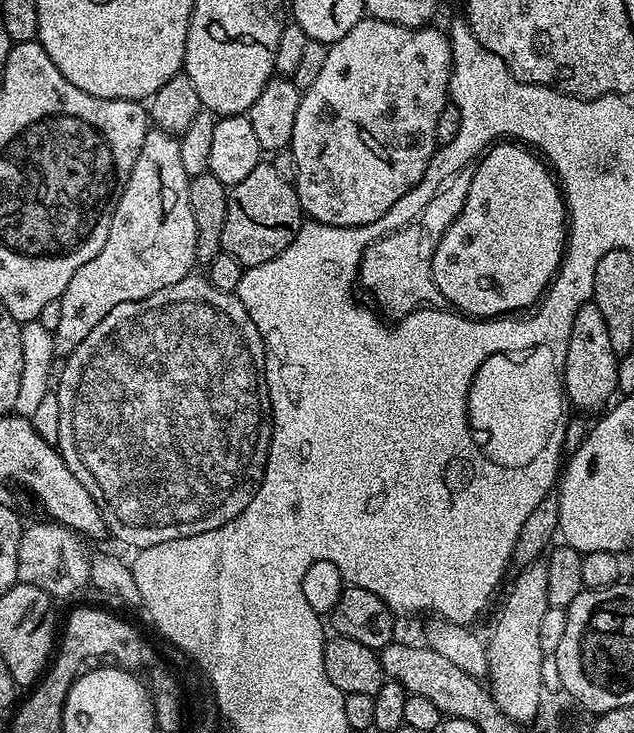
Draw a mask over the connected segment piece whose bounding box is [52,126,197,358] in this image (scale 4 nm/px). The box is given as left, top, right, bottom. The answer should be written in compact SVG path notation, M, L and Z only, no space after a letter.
M149 127L146 138L142 142L142 150L138 150L138 158L134 162L134 170L130 170L130 178L122 190L122 198L118 198L118 206L114 210L114 218L110 218L110 230L106 234L106 243L102 250L86 262L70 278L66 290L60 295L62 319L53 330L53 350L60 358L67 358L74 349L114 310L114 306L122 306L122 302L138 302L142 298L150 298L150 294L158 294L158 290L166 290L166 286L174 286L174 282L182 282L193 271L192 264L196 259L196 231L194 230L194 214L190 214L190 194L188 193L189 177L182 170L182 154L180 141L171 132L163 132L161 128Z

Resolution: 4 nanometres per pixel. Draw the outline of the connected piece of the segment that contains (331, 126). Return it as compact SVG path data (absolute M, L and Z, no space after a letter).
M365 18L359 20L338 43L331 45L326 54L326 63L318 74L314 86L303 89L298 102L298 114L294 118L294 134L290 145L292 160L296 163L296 176L294 183L298 202L302 206L305 217L308 220L316 220L319 224L330 226L342 226L343 228L357 228L366 226L370 222L378 222L398 198L402 198L407 192L414 188L420 179L426 174L426 166L432 161L432 156L437 150L436 131L438 130L438 114L450 102L448 94L448 83L452 77L452 51L447 35L439 32L436 26L425 26L423 28L407 28L398 26L394 22L385 20L374 20Z

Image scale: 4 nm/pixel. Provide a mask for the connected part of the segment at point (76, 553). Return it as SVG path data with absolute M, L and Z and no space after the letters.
M43 522L44 524L28 524L20 539L20 553L18 554L18 581L21 585L29 584L40 592L49 592L52 596L72 596L89 587L90 566L92 556L88 552L89 545L85 537L79 532L71 532L66 526L55 522Z

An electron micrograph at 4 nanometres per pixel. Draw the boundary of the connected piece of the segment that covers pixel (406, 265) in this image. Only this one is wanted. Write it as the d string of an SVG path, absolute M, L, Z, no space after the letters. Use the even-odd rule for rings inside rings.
M372 244L360 259L358 284L376 299L375 307L392 322L414 312L414 298L420 309L439 305L442 300L436 283L432 281L432 260L426 252L408 252L408 256L382 256L382 248ZM396 288L404 288L404 292L396 292Z

